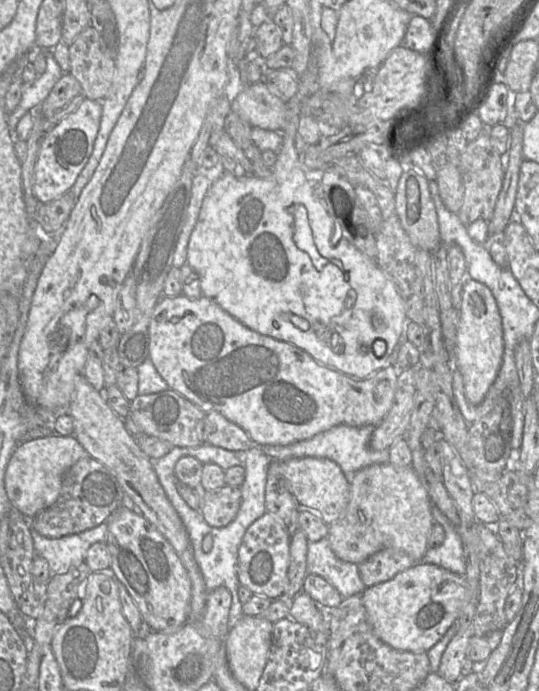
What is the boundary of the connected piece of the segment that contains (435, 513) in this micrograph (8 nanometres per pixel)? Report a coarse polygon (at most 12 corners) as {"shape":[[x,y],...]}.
{"shape":[[435,504],[434,520],[445,539],[419,562],[435,564],[465,576],[460,535]]}

